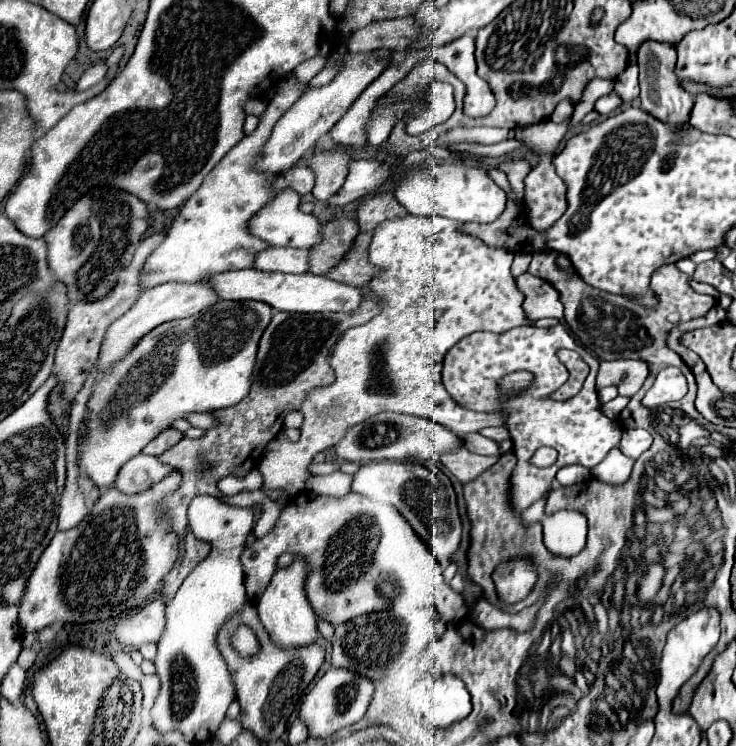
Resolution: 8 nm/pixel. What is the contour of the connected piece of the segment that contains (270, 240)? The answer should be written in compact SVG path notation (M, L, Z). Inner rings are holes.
M285 190L279 196L275 196L267 206L263 206L259 212L251 216L249 234L259 236L263 242L271 246L291 246L291 248L311 248L315 242L319 242L319 222L313 214L305 214L299 208L299 194L293 190Z

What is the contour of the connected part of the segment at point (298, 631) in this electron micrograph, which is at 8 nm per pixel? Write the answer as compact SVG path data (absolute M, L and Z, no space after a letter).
M299 556L295 564L289 568L279 568L271 580L271 586L267 588L267 594L263 594L257 602L257 612L261 618L261 624L269 632L271 642L279 648L303 648L309 644L315 644L321 640L321 634L317 630L317 614L313 612L307 596L305 596L305 576L307 568L303 558Z

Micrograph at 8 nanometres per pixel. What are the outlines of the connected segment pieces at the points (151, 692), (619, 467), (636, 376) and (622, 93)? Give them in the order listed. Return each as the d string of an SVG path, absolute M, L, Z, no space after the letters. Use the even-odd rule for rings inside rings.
M143 676L141 688L143 688L143 712L149 712L153 708L157 694L159 694L159 678L157 676Z
M613 448L605 460L601 464L597 464L595 468L591 468L591 474L603 482L611 482L611 484L621 484L629 478L633 468L633 460L623 456L619 448Z
M611 360L599 364L597 388L615 384L621 396L633 396L647 378L647 366L635 360ZM645 368L645 370L643 370Z
M627 66L627 70L619 74L615 80L615 94L621 98L623 104L631 104L637 98L635 72L637 72L637 66Z

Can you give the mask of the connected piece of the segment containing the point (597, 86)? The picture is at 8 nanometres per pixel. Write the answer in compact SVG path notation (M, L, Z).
M593 78L587 82L581 98L579 98L579 104L575 106L575 112L573 112L573 120L569 126L575 126L581 122L581 118L585 114L589 114L593 110L593 104L601 98L601 96L607 96L613 92L613 80L605 80L605 78Z

